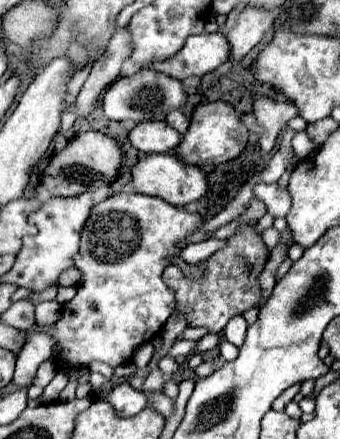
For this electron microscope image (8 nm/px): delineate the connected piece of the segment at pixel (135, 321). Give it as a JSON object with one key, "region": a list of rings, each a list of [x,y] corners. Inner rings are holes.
{"region":[[[118,192],[100,204],[96,204],[84,224],[80,250],[72,258],[74,268],[82,272],[80,284],[76,288],[76,296],[62,306],[58,322],[52,326],[40,326],[34,324],[32,328],[24,330],[24,342],[36,334],[44,332],[54,340],[54,364],[60,364],[62,368],[88,368],[92,362],[104,362],[112,368],[122,366],[124,362],[132,360],[134,350],[156,338],[168,316],[176,310],[176,298],[174,290],[168,288],[162,280],[162,272],[166,266],[176,264],[182,268],[182,272],[190,278],[202,278],[204,266],[202,264],[186,264],[180,258],[184,244],[184,238],[198,230],[198,226],[204,222],[204,218],[198,212],[188,212],[186,208],[178,208],[168,204],[162,198],[136,194],[136,192]]]}

